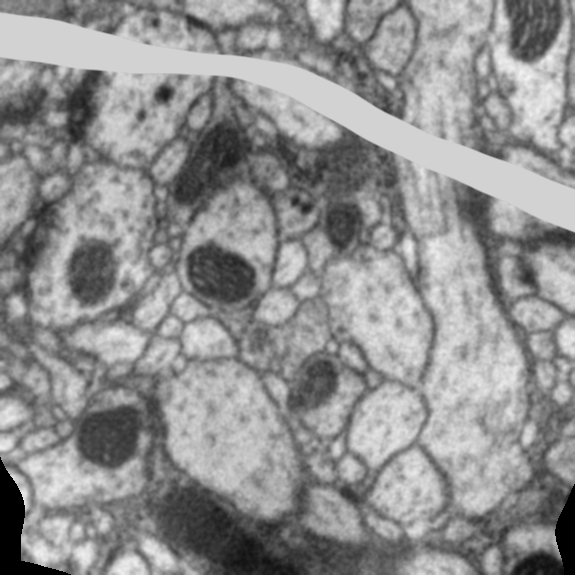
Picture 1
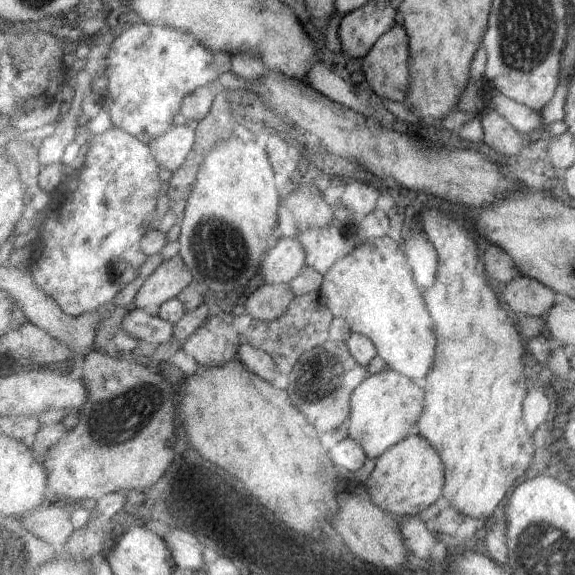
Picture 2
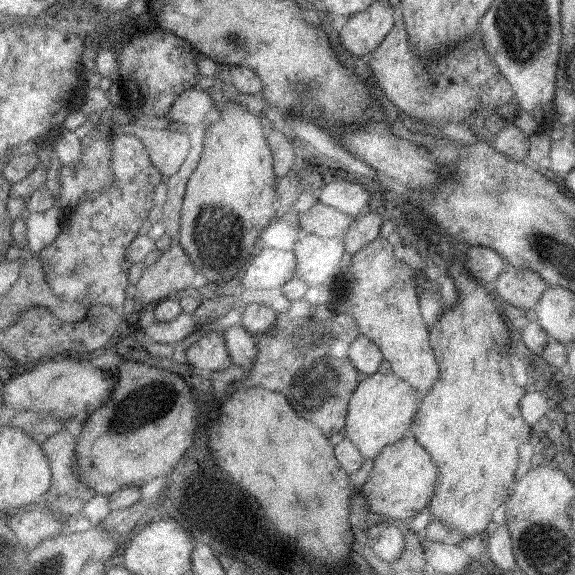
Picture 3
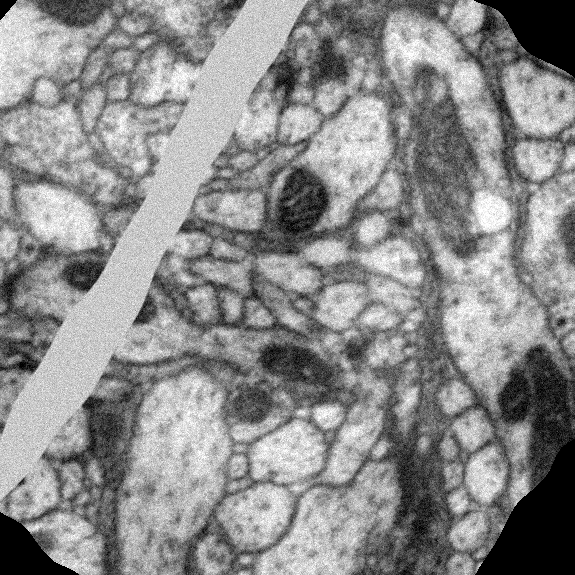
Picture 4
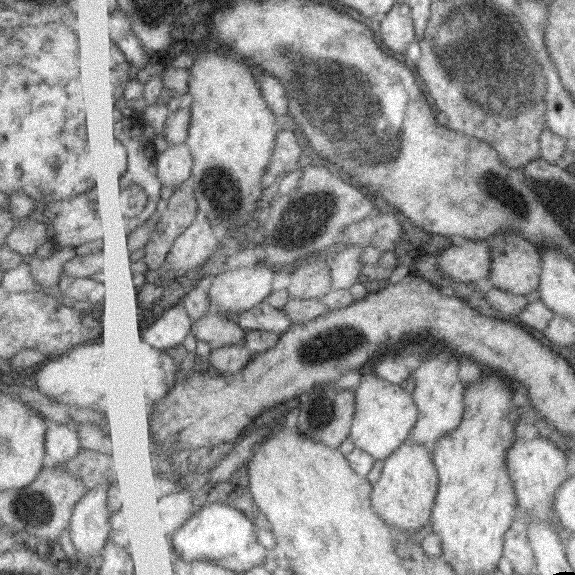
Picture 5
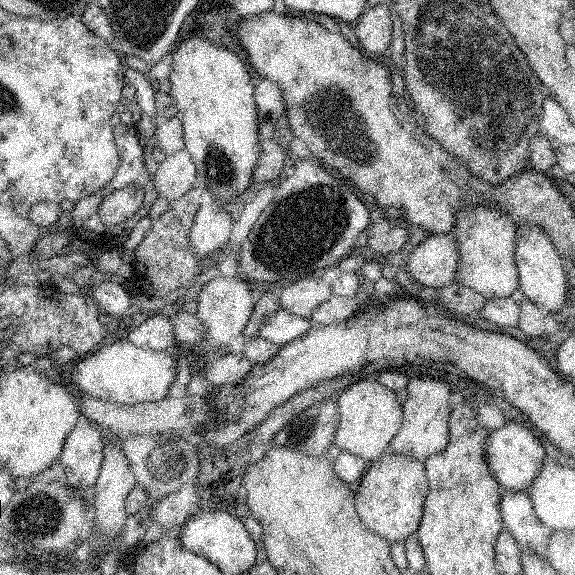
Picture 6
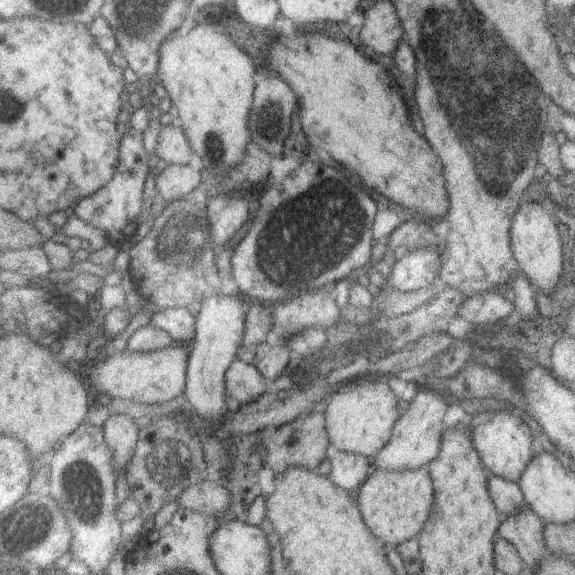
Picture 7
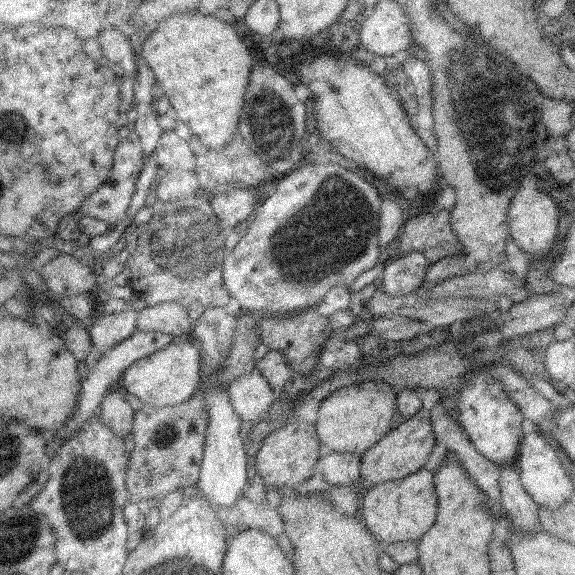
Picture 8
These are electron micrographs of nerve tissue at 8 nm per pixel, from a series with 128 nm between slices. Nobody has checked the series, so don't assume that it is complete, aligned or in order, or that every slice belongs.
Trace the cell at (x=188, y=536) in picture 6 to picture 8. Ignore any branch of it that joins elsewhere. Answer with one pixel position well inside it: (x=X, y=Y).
(x=255, y=561)

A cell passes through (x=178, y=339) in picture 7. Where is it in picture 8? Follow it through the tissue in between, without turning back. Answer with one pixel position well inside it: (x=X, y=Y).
(x=175, y=319)

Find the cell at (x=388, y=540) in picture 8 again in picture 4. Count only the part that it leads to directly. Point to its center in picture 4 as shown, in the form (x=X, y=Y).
(x=256, y=519)

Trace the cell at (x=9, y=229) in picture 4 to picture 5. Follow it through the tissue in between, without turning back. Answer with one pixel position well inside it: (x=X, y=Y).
(x=64, y=443)

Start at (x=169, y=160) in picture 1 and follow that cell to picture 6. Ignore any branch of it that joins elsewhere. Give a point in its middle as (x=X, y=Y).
(x=177, y=175)

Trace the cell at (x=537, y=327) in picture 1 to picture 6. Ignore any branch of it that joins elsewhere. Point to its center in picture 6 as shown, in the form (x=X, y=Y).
(x=487, y=237)

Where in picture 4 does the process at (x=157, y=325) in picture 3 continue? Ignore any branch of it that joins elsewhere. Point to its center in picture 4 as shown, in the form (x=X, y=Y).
(x=238, y=277)

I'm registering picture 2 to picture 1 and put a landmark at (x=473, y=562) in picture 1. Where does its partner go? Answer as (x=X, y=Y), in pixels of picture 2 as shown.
(x=480, y=540)

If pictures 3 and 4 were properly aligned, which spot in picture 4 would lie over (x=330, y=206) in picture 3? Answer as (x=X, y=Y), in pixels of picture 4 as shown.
(x=395, y=268)

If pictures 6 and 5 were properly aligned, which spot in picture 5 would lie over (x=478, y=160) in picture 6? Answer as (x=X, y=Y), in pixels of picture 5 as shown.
(x=496, y=158)

